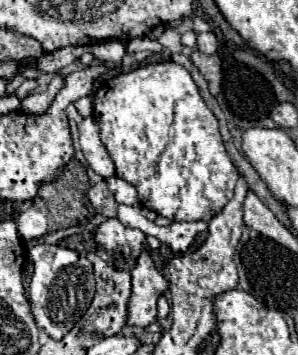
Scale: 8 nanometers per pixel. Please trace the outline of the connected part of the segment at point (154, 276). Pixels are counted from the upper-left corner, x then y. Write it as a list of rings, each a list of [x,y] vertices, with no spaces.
[[[144,246],[132,270],[132,300],[128,306],[130,326],[150,326],[156,322],[156,300],[168,290],[168,280],[156,270],[150,250]]]

